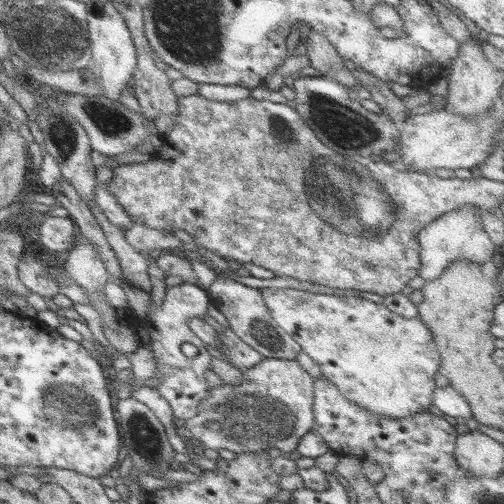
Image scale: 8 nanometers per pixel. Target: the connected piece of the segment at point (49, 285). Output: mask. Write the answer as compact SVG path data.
M25 250L17 264L17 277L29 293L51 299L58 294L55 281L48 274L47 266L35 260L32 250Z

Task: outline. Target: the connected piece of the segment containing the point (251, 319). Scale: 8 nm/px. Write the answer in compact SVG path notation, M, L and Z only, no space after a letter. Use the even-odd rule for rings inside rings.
M221 274L206 289L206 296L208 303L225 317L231 332L262 357L295 360L300 353L300 347L270 318L259 289L248 288Z

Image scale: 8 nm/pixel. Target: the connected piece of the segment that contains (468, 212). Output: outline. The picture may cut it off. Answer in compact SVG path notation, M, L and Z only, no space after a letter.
M464 206L457 210L450 210L435 220L429 222L416 234L416 241L419 252L419 268L417 276L421 280L435 280L443 269L455 261L469 261L477 265L483 265L489 260L496 260L500 255L499 249L489 240L487 233L480 225L479 208Z

